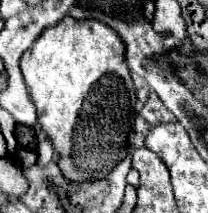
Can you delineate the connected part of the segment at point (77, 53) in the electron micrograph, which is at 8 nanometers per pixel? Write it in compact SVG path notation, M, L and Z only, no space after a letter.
M64 17L54 27L42 31L32 47L20 59L24 81L38 111L42 131L52 139L54 149L60 153L60 169L70 181L88 181L106 177L118 161L128 155L128 135L136 117L136 87L124 57L124 43L120 35L98 19Z

